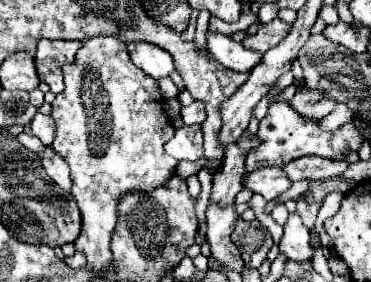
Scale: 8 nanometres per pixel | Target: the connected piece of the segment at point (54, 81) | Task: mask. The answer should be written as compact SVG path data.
M42 39L38 43L38 53L34 57L36 71L40 81L50 85L52 93L60 93L64 89L62 83L62 65L74 61L74 55L80 47L80 41L50 41Z

